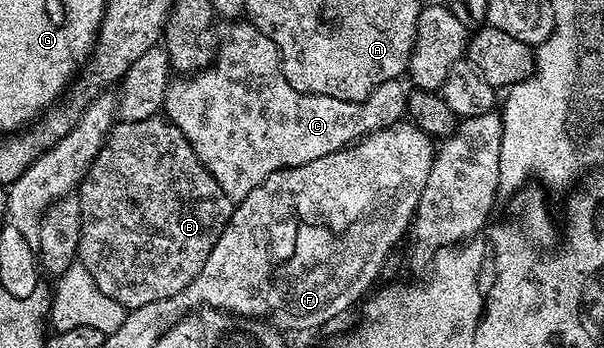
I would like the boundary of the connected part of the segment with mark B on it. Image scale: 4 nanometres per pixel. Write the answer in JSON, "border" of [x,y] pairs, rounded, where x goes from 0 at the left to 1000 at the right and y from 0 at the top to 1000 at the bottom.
{"border":[[[273,336],[219,348],[217,353],[190,351],[180,394],[172,405],[166,434],[159,440],[159,457],[152,463],[146,497],[127,540],[126,557],[136,603],[127,753],[136,756],[141,773],[146,773],[166,839],[197,868],[209,888],[220,888],[232,876],[252,876],[252,865],[272,865],[278,853],[298,842],[298,830],[305,830],[305,819],[316,813],[331,784],[331,773],[338,773],[338,750],[344,750],[344,727],[351,727],[358,693],[364,693],[364,670],[371,670],[391,592],[389,575],[376,566],[371,543],[364,543],[358,509],[351,509],[351,497],[344,497],[344,486],[331,463],[331,451],[325,451],[325,428],[318,428],[311,394],[305,394],[305,382],[298,382],[298,371],[291,371],[291,359]]]}

